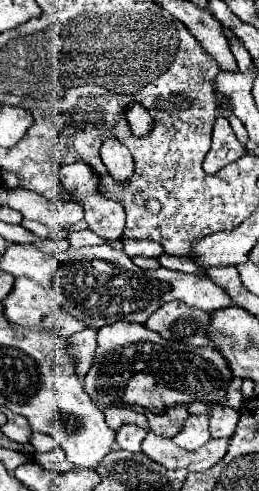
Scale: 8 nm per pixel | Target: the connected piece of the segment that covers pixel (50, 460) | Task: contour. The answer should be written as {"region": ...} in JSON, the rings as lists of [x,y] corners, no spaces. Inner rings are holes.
{"region":[[[54,448],[46,454],[34,454],[34,460],[36,464],[40,464],[42,468],[48,468],[48,470],[56,470],[56,472],[66,472],[70,468],[74,468],[68,460],[66,460],[66,454],[62,452],[62,448]]]}

